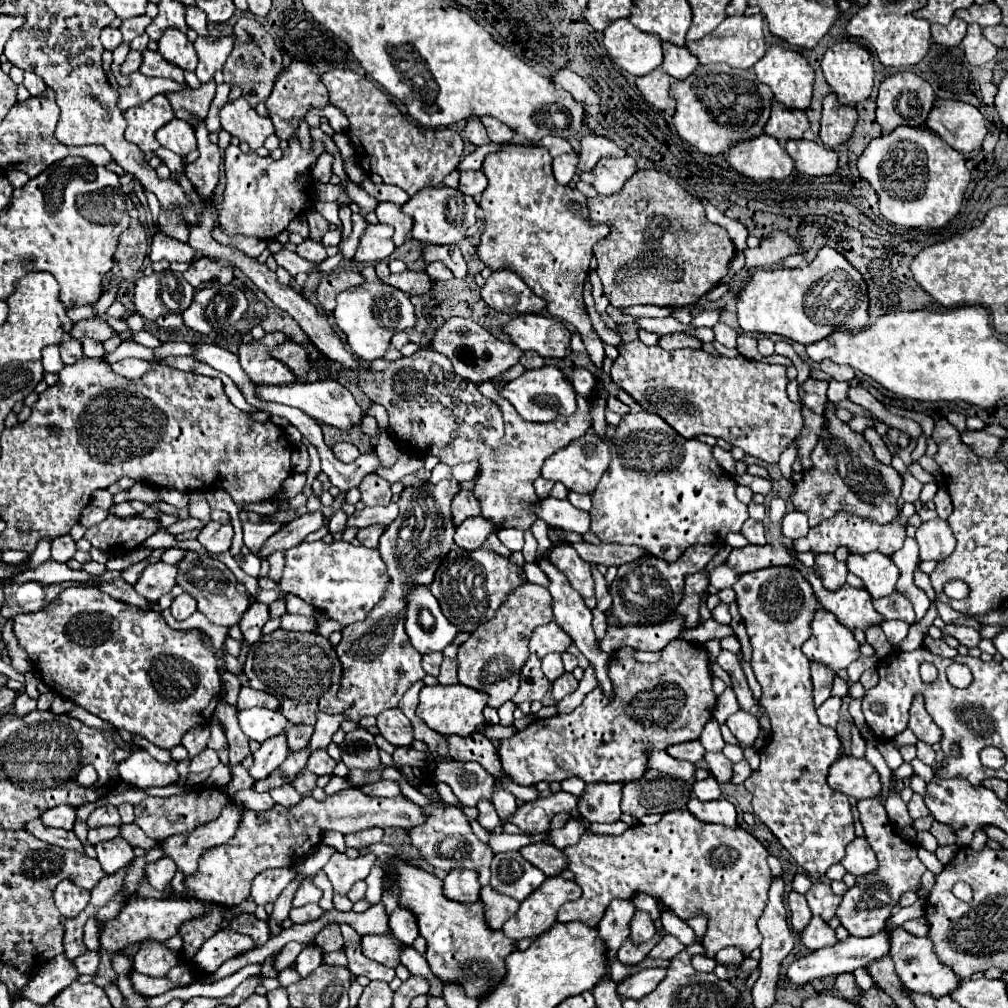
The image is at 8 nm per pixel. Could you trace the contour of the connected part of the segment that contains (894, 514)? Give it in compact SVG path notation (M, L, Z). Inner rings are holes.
M832 402L828 404L824 416L828 418L828 426L822 430L820 440L810 454L812 468L802 470L802 480L794 484L794 490L792 490L792 496L790 496L794 508L798 512L808 514L812 528L818 526L822 520L828 520L828 518L836 516L838 512L856 514L860 518L868 518L868 520L878 522L878 524L888 524L888 522L896 520L898 518L898 498L900 498L900 490L902 490L902 482L904 482L902 474L898 470L894 470L892 466L886 466L886 464L876 460L876 456L872 452L872 446L864 440L864 436L850 430L848 424L844 424L836 418Z

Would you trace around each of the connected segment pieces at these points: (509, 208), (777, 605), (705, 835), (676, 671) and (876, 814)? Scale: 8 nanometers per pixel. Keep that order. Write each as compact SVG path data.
M502 144L498 152L492 152L484 158L482 172L488 178L488 186L482 192L480 208L484 210L484 232L478 242L478 258L492 270L508 268L516 272L540 298L546 300L550 306L550 316L566 320L572 324L586 344L586 352L592 358L592 362L600 368L604 360L604 344L594 332L584 298L582 288L586 282L586 276L590 272L590 260L592 260L592 246L608 234L608 230L600 226L592 226L588 222L586 212L586 196L582 196L576 188L560 186L556 178L552 176L552 156L548 148L544 146L532 146L532 144Z
M792 566L746 572L732 588L752 644L752 668L762 686L760 704L772 722L770 742L760 756L760 770L752 772L744 786L754 794L754 814L772 830L810 878L820 878L830 864L842 860L846 844L854 840L854 818L848 796L834 792L826 782L828 768L840 756L840 740L834 728L818 722L812 702L810 660L800 650L812 634L810 624L820 604L810 582Z
M688 810L666 812L658 824L652 826L632 826L620 836L594 836L590 832L584 834L584 844L576 844L566 848L564 854L568 858L568 870L574 872L574 882L582 888L582 910L580 912L560 912L558 922L578 920L596 928L602 920L606 908L612 900L632 900L634 894L650 894L660 904L670 908L680 918L694 918L700 914L708 916L707 931L702 945L708 958L714 958L718 950L726 946L738 946L744 956L748 956L754 948L760 946L762 934L756 926L762 910L766 906L768 888L772 882L770 866L766 862L768 850L746 830L742 828L722 828L720 824L702 824Z
M672 640L662 648L662 656L654 664L636 660L634 648L620 648L612 654L608 676L614 696L608 700L604 690L596 686L584 702L570 714L556 714L546 720L534 720L528 728L516 732L508 740L498 740L496 750L502 760L502 768L514 778L516 784L534 786L538 782L562 782L570 776L582 778L586 784L598 782L634 782L640 780L648 768L652 750L666 750L668 746L696 740L704 724L712 718L716 706L716 694L712 690L710 656L702 644L688 640Z
M866 742L866 760L880 772L882 792L874 798L858 800L858 812L860 812L860 822L864 826L864 834L866 834L872 850L876 852L878 868L866 876L856 878L856 884L842 896L842 904L838 906L838 912L836 912L836 916L840 918L842 926L850 932L850 936L860 936L860 938L874 936L874 934L882 932L886 928L886 920L892 914L892 906L898 904L898 898L904 892L908 892L908 890L916 892L920 888L920 878L926 872L926 866L918 858L918 846L912 842L908 844L904 838L900 838L896 826L890 822L890 818L882 806L882 798L890 790L892 770L884 762L884 758L876 750L876 746L870 742Z

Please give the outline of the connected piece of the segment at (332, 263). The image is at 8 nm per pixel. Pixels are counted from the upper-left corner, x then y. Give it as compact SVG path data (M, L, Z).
M339 251L335 256L328 257L326 260L320 263L320 266L314 270L314 272L323 272L328 273L337 268L343 261L344 257L342 253Z

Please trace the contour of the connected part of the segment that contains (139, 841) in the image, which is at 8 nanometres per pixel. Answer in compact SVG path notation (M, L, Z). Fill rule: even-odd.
M120 824L120 836L124 838L124 840L128 840L134 848L138 846L138 848L144 848L144 850L152 850L158 842L156 840L152 840L152 838L148 838L136 824Z

